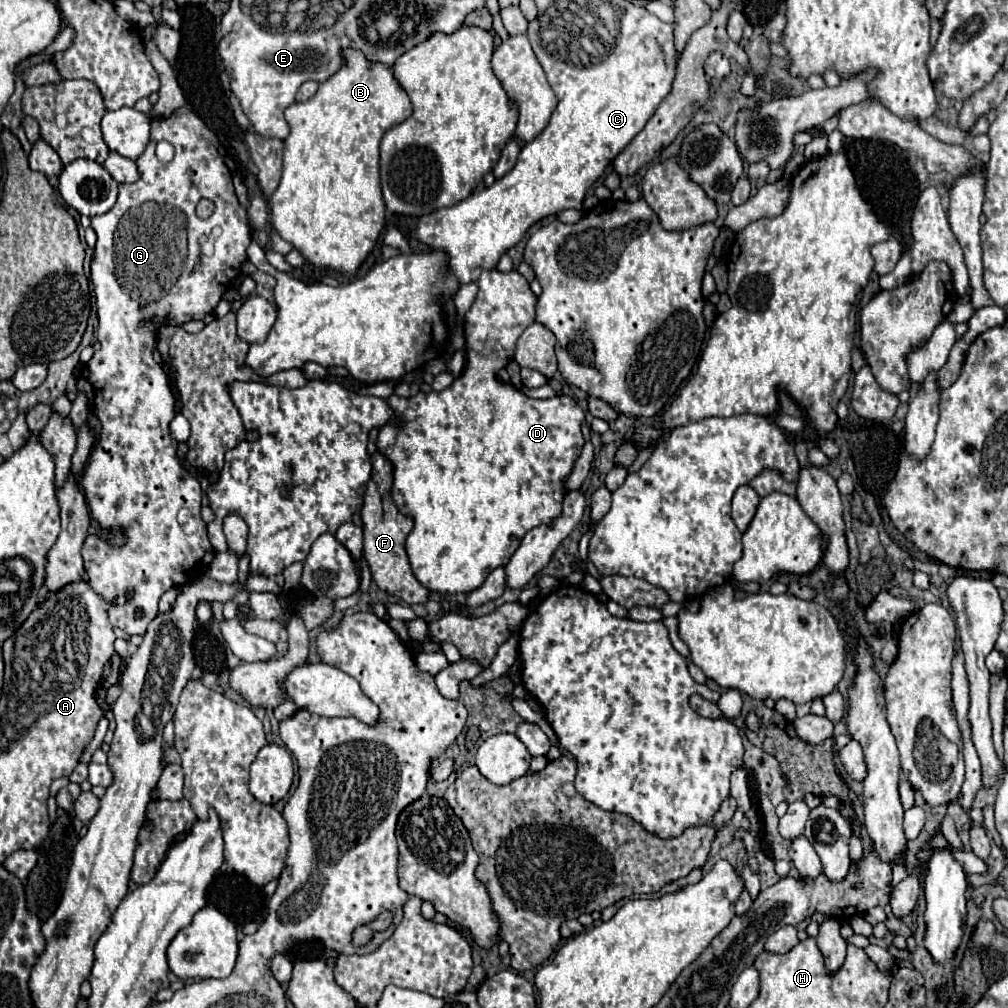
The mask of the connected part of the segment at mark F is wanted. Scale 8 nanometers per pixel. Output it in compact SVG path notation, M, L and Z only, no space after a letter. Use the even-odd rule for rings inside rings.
M375 452L375 458L371 460L371 482L367 482L367 490L363 496L361 506L361 520L363 520L363 554L371 570L371 578L375 584L401 598L407 604L425 604L429 600L429 590L413 576L407 552L405 552L405 540L409 532L413 530L413 520L403 516L391 498L391 486L393 486L393 464L379 452ZM373 482L377 488L373 488Z

